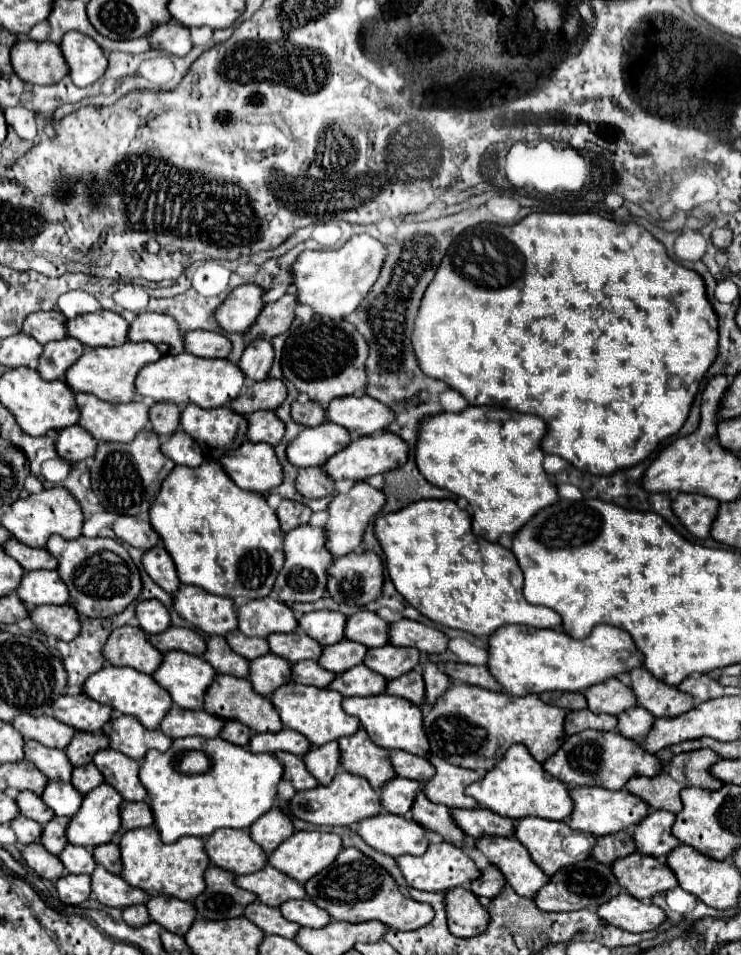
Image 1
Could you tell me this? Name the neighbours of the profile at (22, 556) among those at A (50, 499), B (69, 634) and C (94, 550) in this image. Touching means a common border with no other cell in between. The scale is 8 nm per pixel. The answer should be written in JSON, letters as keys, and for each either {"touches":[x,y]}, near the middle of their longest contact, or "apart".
{"A":{"touches":[27,544]},"B":"apart","C":{"touches":[53,556]}}

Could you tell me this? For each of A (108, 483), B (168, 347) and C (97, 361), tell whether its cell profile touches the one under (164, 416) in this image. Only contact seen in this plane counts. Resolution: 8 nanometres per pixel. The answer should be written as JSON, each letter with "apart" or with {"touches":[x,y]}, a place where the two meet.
{"A":{"touches":[156,432]},"B":"apart","C":"apart"}

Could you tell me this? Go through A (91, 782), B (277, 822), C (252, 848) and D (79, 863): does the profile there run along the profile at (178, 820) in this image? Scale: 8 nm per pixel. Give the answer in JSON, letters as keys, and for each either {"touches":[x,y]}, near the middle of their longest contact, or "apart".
{"A":"apart","B":{"touches":[259,818]},"C":{"touches":[225,827]},"D":"apart"}

